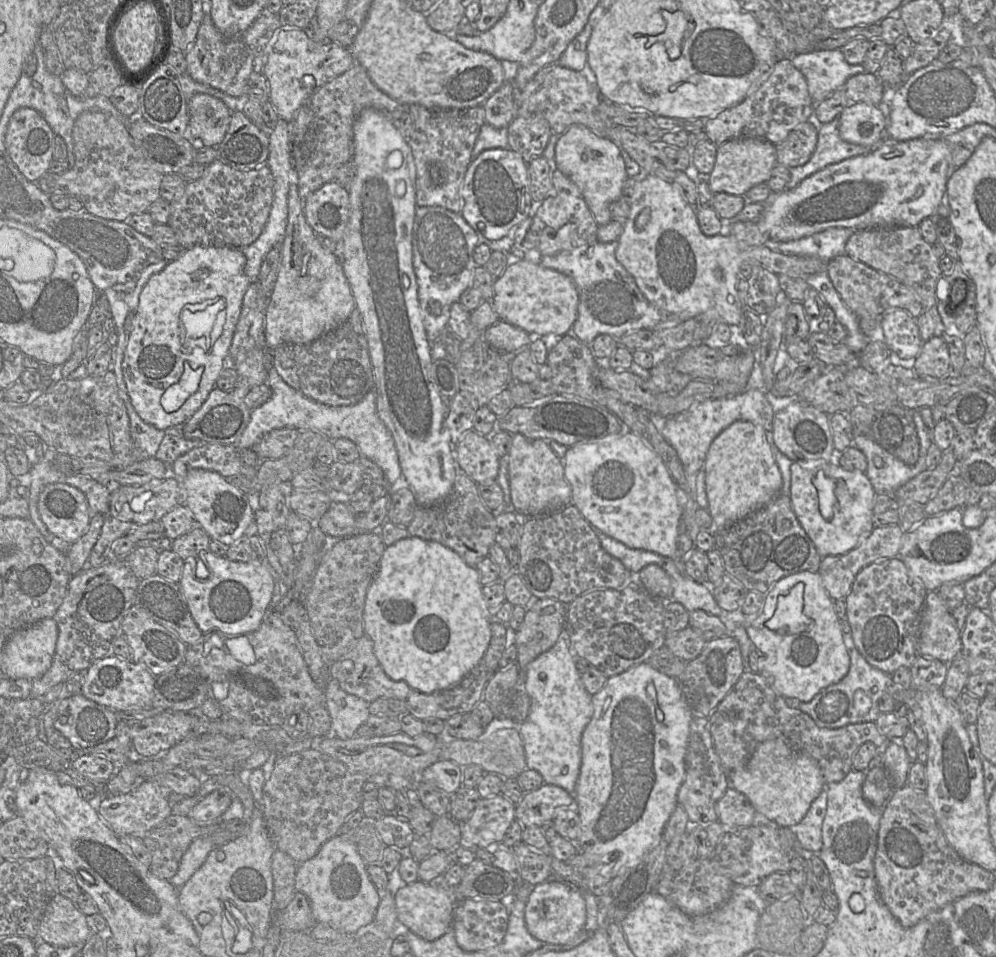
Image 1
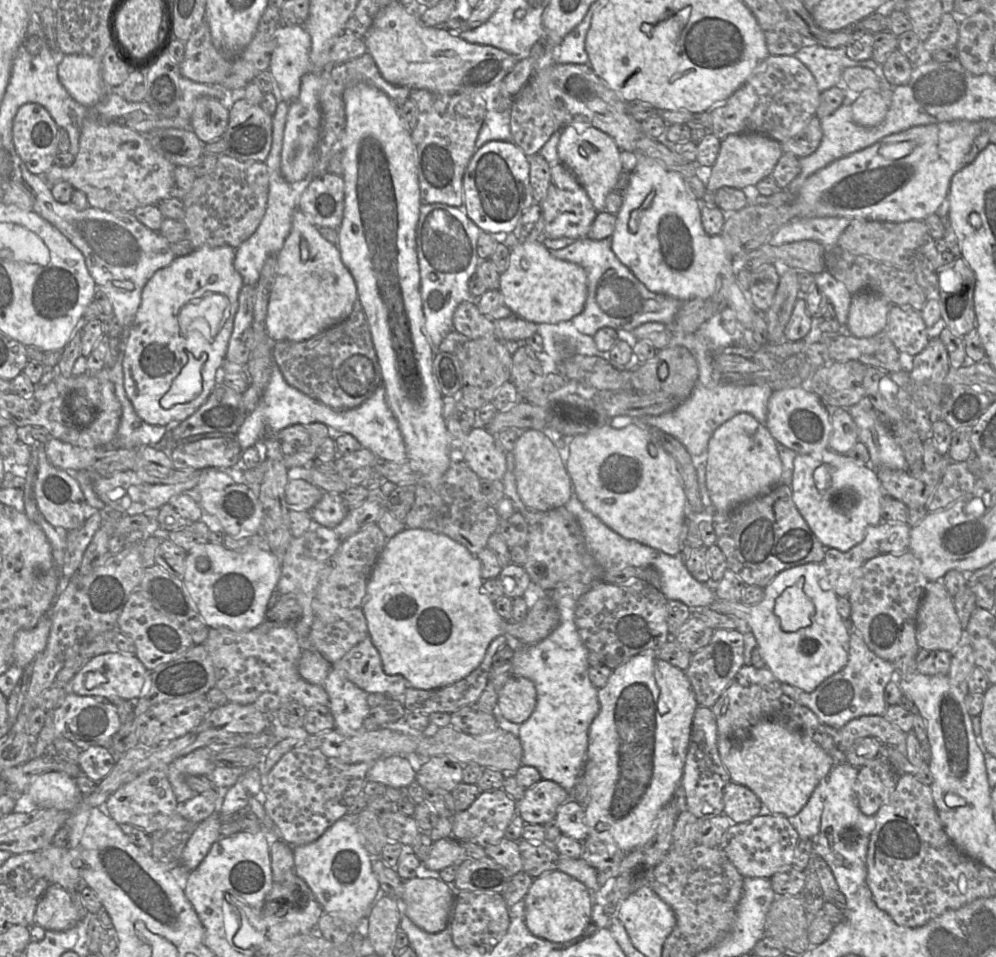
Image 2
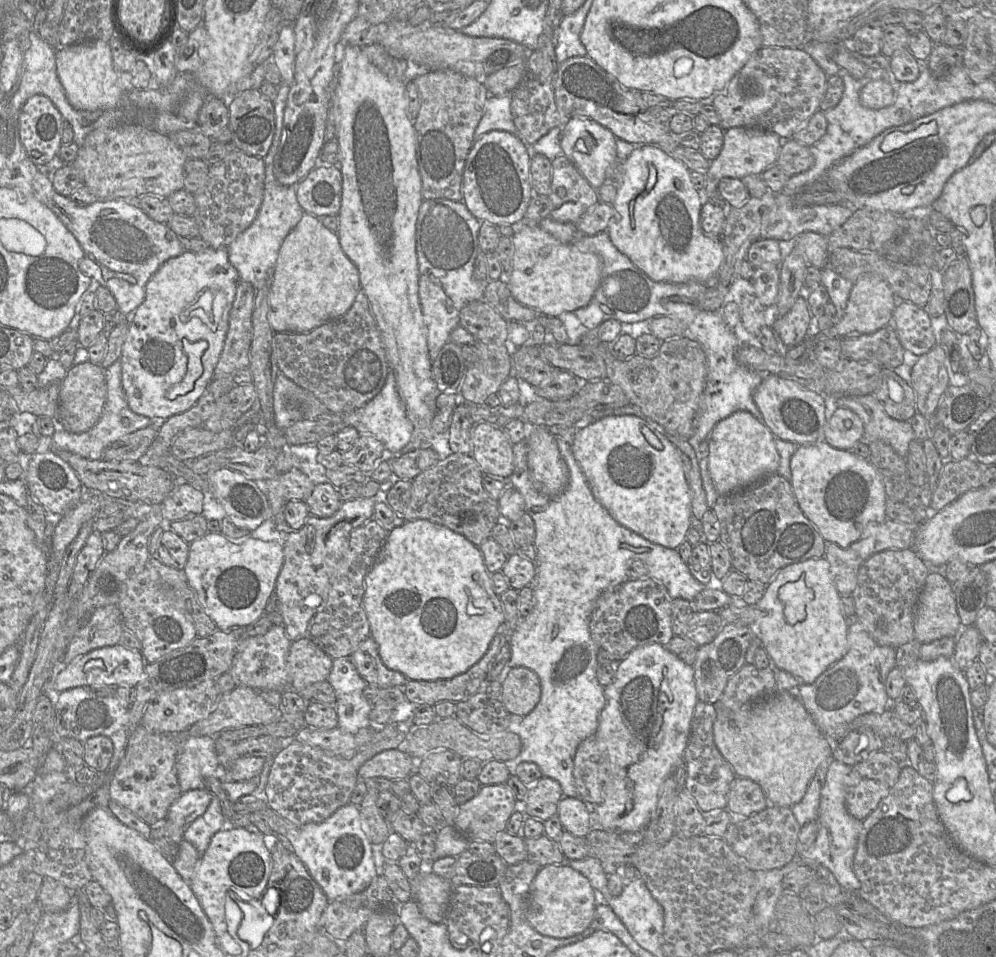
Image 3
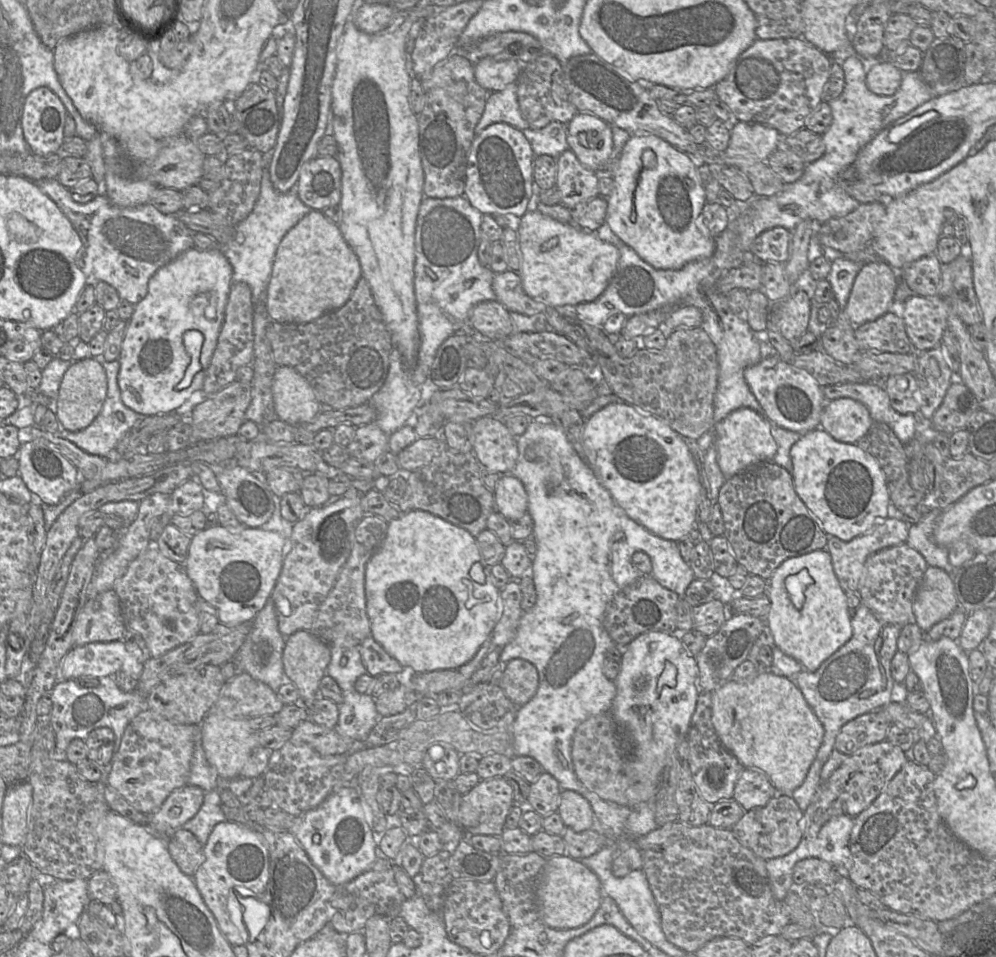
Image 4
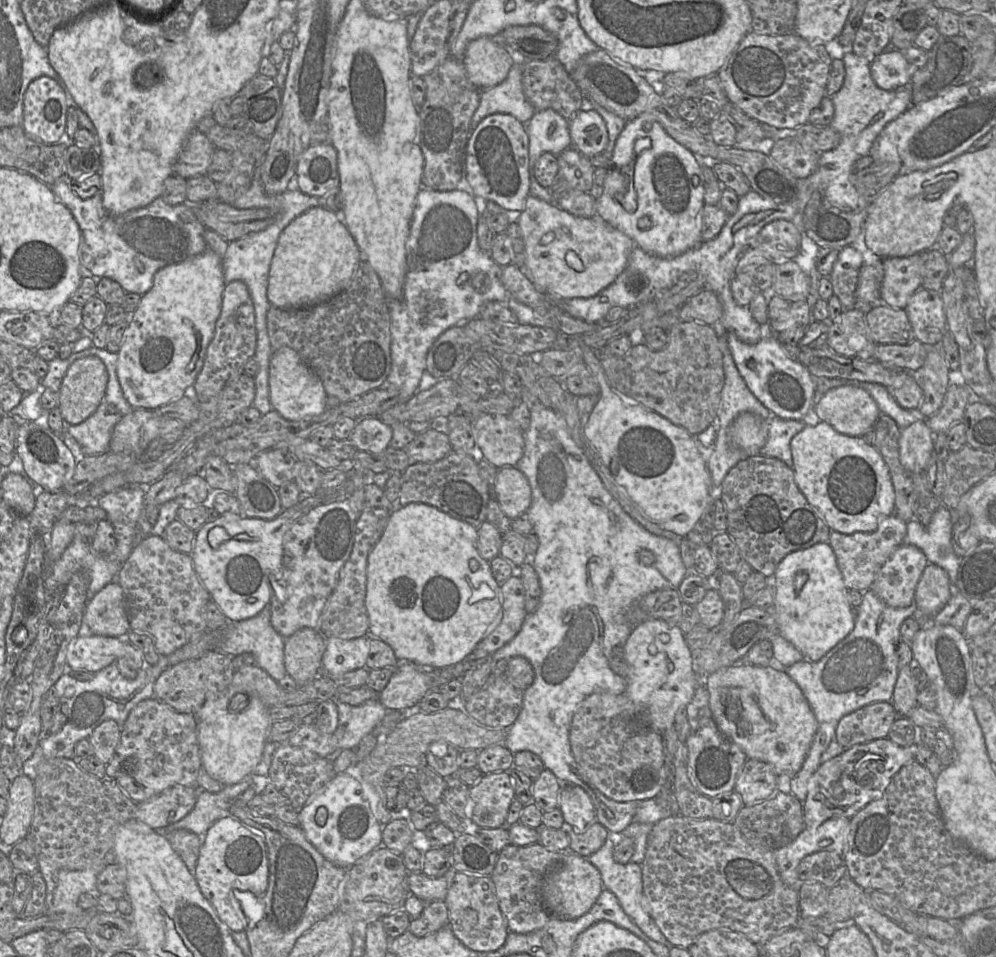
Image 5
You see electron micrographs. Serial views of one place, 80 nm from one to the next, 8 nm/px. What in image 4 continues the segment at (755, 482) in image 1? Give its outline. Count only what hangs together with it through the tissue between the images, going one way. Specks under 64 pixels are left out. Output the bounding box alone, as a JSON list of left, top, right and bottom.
[713,408,777,480]

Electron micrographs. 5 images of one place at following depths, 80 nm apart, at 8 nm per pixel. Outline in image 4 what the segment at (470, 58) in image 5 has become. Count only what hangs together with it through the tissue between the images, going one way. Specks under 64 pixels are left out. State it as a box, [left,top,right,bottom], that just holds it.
[474,57,522,92]

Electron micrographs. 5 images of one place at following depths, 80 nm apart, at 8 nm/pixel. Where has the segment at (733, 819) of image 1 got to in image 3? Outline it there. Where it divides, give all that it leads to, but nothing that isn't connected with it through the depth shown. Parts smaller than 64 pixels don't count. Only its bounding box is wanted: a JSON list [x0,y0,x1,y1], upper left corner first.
[726,777,769,820]

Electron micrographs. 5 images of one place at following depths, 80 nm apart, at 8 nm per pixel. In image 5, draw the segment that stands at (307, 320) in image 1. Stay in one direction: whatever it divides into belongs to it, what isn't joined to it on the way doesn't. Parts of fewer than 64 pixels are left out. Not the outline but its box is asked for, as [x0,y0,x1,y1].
[267,206,361,309]

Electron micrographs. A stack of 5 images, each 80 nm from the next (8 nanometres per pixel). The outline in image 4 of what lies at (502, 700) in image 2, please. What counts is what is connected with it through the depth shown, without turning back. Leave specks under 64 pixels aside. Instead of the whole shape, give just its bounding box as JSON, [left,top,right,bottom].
[499,659,538,708]

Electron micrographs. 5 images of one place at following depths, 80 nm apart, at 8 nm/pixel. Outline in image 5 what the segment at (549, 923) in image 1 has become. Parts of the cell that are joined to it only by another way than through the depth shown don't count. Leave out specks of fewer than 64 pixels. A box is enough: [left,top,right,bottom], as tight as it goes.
[542,852,603,920]

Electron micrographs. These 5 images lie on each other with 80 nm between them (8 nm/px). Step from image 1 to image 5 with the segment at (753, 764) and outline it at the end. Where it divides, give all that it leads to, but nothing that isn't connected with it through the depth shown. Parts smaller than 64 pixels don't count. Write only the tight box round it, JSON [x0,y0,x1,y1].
[704,664,817,777]

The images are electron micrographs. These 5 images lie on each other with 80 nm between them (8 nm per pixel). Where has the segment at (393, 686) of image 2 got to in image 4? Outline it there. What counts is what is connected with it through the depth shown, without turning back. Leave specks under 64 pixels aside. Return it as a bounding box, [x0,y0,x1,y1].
[359,635,403,677]

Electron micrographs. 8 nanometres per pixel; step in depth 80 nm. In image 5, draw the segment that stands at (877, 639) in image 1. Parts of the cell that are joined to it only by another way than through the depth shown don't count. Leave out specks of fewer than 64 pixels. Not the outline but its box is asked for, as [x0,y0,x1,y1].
[869,543,927,607]

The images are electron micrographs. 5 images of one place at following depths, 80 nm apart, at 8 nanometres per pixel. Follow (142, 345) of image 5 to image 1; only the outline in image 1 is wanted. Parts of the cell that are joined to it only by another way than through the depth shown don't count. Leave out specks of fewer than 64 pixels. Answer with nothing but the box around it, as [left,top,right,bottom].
[122,245,251,432]

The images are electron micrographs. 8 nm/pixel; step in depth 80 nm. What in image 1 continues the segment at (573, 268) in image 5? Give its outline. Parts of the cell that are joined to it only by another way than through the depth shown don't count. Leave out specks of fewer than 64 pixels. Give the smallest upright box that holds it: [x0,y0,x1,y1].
[490,247,578,337]

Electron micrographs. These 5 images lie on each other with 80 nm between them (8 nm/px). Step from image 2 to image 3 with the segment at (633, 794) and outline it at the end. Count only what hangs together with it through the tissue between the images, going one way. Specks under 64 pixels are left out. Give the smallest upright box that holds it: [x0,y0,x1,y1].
[591,643,698,832]

